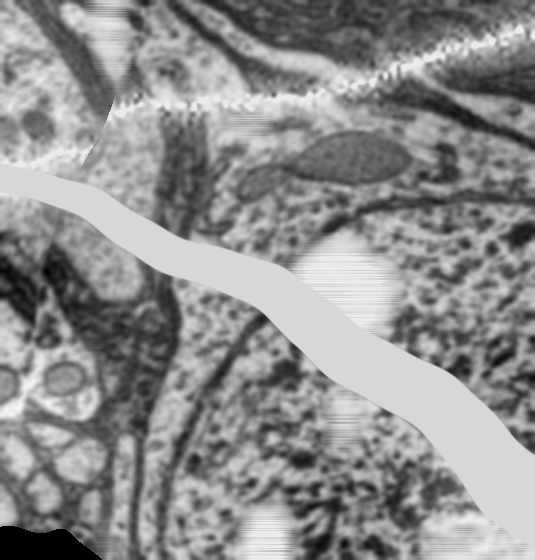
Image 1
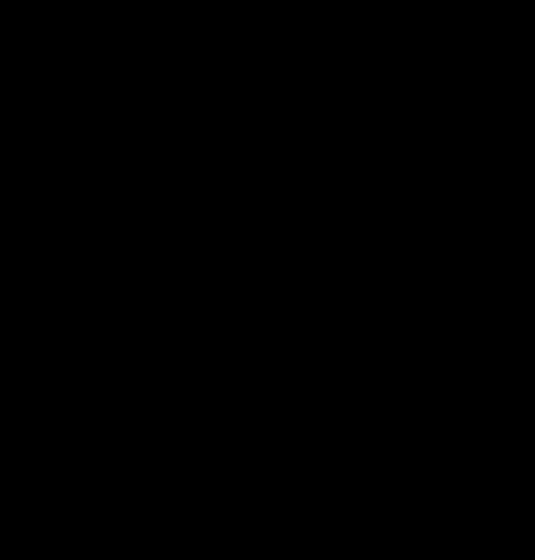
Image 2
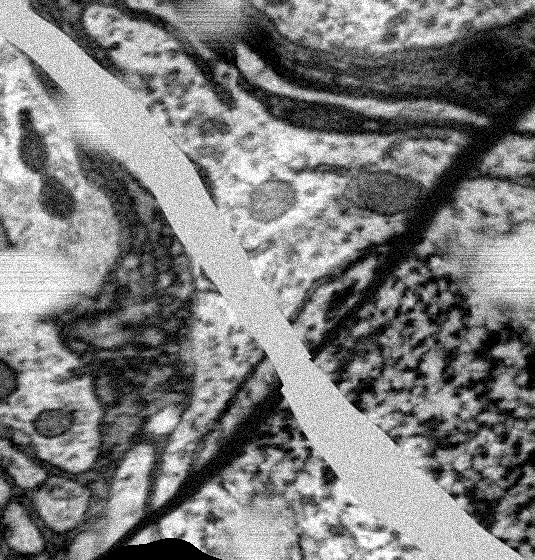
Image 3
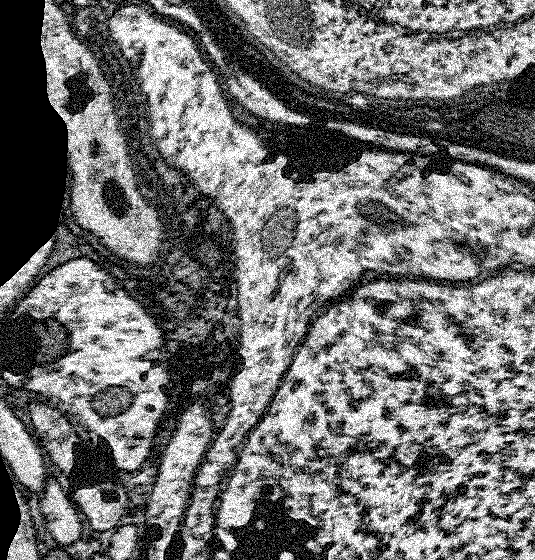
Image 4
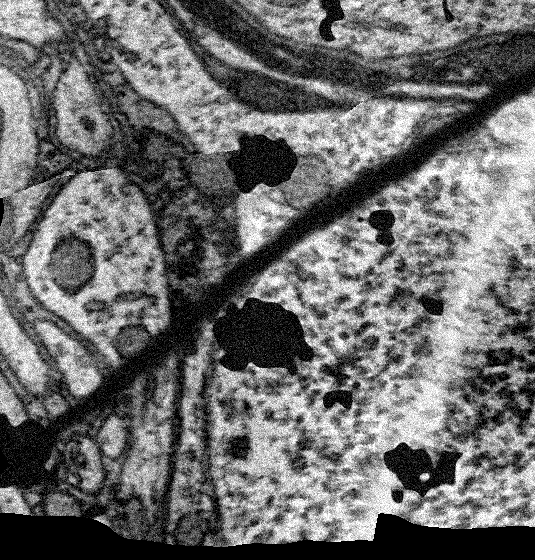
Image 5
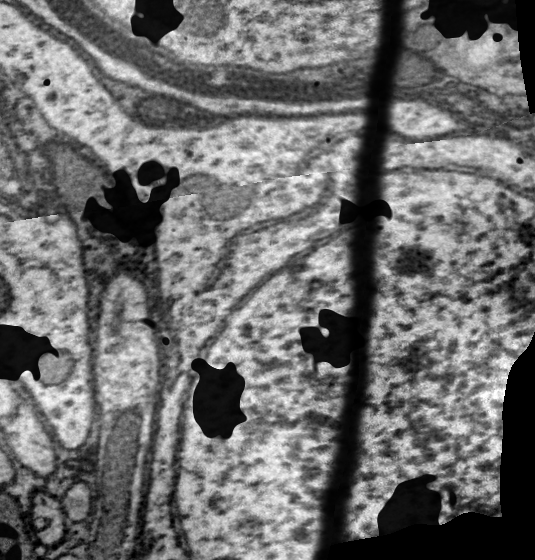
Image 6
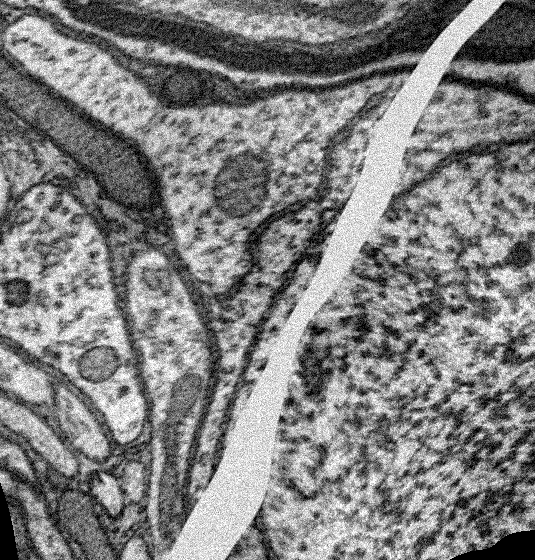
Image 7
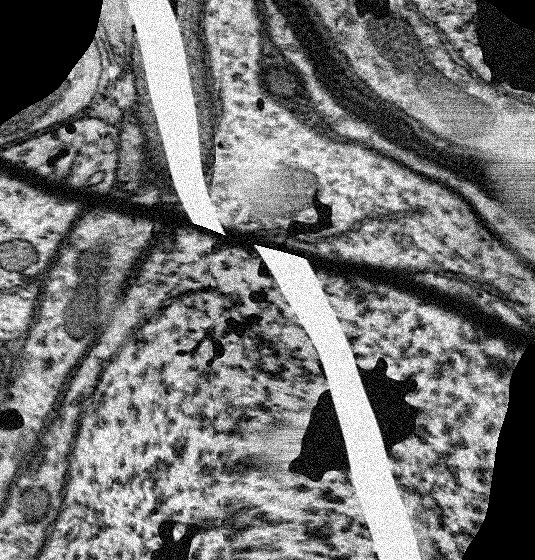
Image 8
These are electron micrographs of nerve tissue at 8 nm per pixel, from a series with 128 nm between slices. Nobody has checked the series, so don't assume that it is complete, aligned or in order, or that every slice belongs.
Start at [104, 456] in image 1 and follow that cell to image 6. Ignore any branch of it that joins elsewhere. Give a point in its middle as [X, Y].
[32, 445]

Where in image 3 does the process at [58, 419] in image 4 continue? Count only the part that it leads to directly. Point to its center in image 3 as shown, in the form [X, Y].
[27, 475]

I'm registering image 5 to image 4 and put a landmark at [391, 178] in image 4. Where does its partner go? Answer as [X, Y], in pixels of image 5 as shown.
[411, 133]

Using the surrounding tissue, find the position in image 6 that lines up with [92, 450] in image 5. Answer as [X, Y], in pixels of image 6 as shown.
[65, 519]

